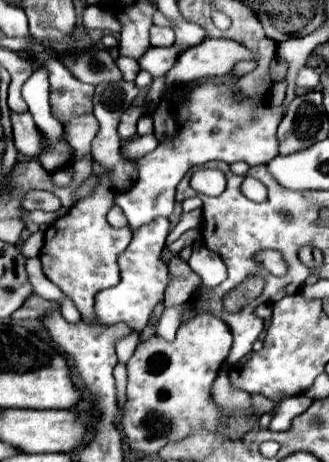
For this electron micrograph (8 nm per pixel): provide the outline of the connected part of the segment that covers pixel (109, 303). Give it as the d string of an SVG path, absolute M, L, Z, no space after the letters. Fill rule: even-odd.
M160 217L160 220L154 220L134 232L130 246L120 254L120 284L102 290L96 296L94 308L100 324L110 326L110 324L126 322L132 330L140 332L148 324L154 306L164 302L164 290L170 282L170 272L168 272L168 264L161 259L161 253L170 232L168 229L170 229L169 220Z

